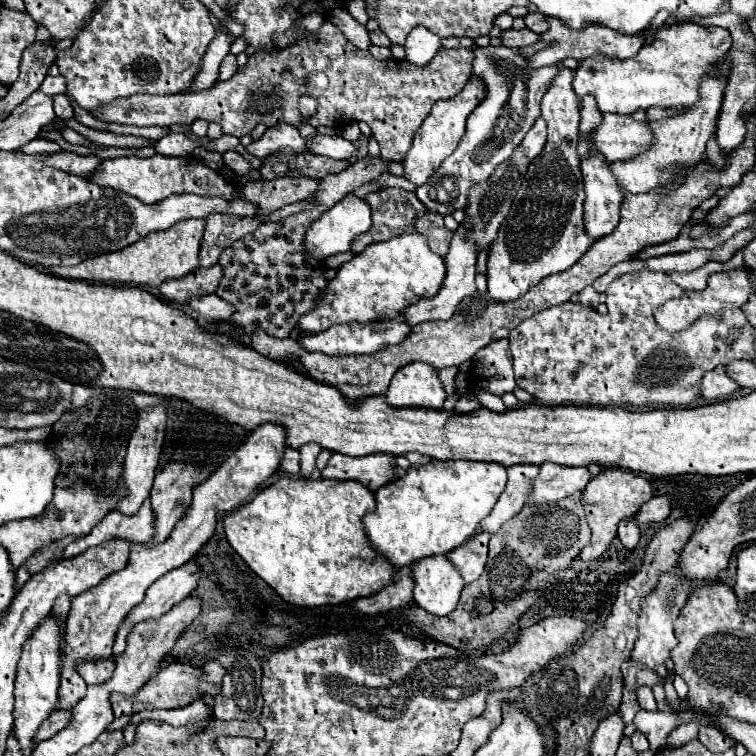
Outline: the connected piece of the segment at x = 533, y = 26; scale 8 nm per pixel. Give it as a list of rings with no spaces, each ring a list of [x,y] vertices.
[[[529,12],[525,16],[525,24],[529,30],[533,30],[535,34],[543,34],[547,30],[547,22],[545,22],[545,14],[541,12]]]

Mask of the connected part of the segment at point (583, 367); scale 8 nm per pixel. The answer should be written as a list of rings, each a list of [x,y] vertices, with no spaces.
[[[635,272],[623,274],[609,284],[605,292],[607,316],[573,302],[533,314],[523,320],[529,322],[529,326],[519,324],[509,334],[517,386],[529,390],[535,398],[549,406],[691,404],[699,398],[699,380],[707,370],[731,360],[747,358],[755,328],[747,322],[741,310],[727,308],[727,312],[723,312],[723,320],[715,316],[701,316],[687,332],[677,332],[675,336],[659,332],[659,328],[655,328],[653,310],[677,296],[683,296],[683,292],[685,290],[665,272]]]

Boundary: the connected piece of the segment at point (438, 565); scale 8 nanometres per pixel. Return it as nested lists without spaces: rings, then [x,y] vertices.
[[[445,556],[417,560],[411,574],[415,578],[413,600],[417,606],[435,616],[447,616],[455,610],[465,584]]]

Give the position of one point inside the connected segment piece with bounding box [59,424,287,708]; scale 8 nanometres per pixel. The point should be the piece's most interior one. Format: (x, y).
(95, 615)

